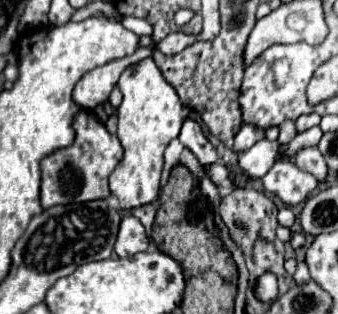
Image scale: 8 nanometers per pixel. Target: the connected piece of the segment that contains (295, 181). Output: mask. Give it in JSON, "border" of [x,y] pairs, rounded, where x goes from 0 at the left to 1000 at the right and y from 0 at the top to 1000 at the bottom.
{"border":[[[825,510],[784,554],[778,592],[784,605],[825,624],[843,650],[873,656],[908,631],[920,605],[938,599],[938,567],[920,548],[879,535],[861,510]]]}

